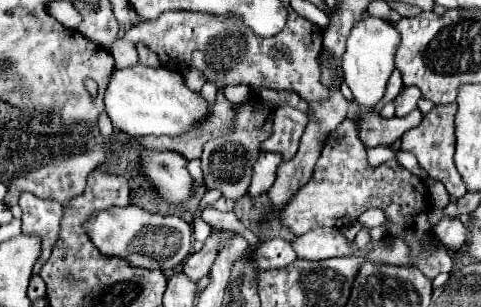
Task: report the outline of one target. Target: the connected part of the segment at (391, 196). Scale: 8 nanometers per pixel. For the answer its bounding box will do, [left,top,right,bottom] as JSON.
[277,119,453,279]

